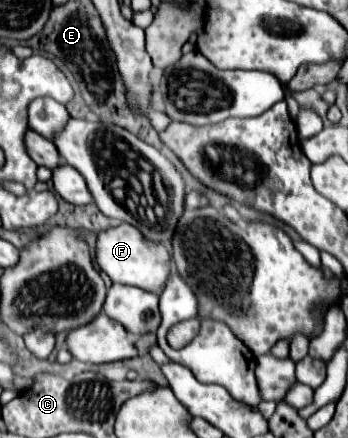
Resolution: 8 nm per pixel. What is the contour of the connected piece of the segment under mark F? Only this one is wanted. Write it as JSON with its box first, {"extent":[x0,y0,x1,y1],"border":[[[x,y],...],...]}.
{"extent":[97,224,169,294],"border":[[[121,224],[117,228],[105,230],[103,234],[97,236],[97,262],[101,270],[115,282],[115,284],[131,284],[155,294],[161,294],[163,284],[169,276],[169,266],[167,266],[169,254],[163,244],[153,244],[147,242],[137,228],[131,224]]]}

